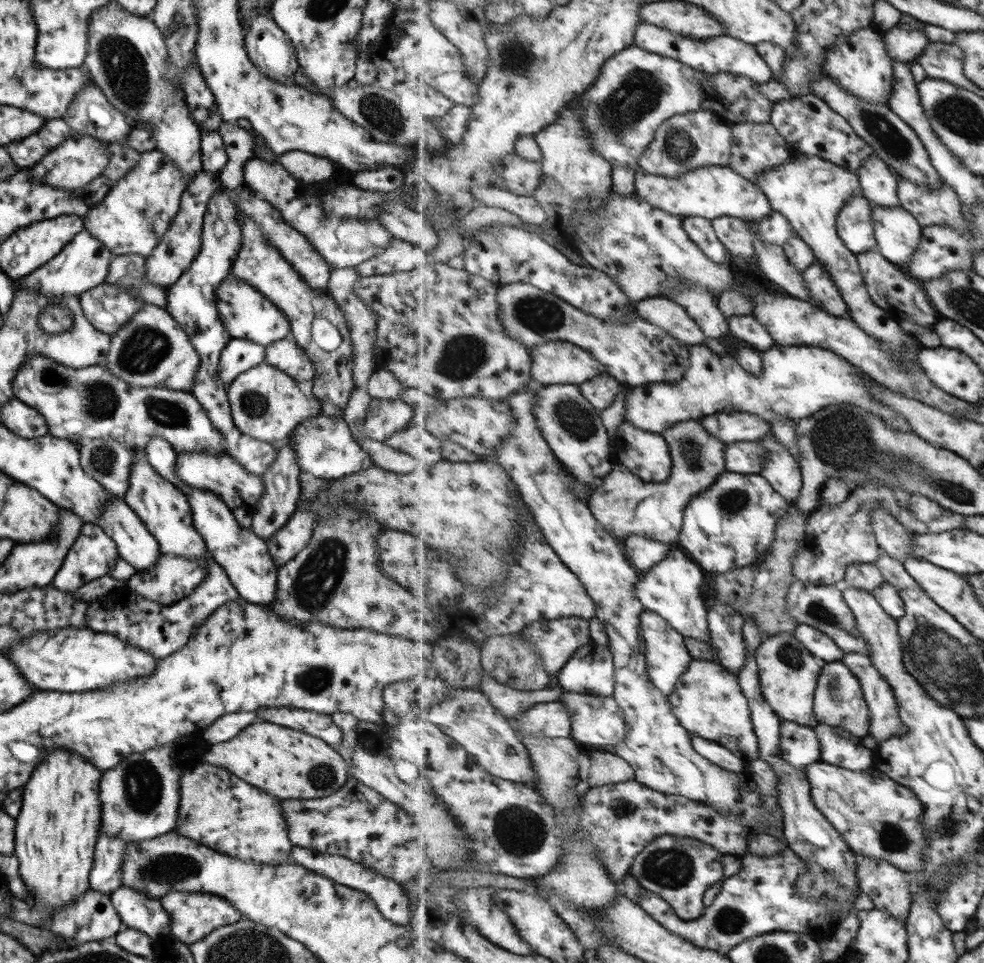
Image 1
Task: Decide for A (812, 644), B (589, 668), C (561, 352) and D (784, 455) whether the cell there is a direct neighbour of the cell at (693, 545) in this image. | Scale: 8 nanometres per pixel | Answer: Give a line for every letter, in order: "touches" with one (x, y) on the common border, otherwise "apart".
A: apart
B: apart
C: apart
D: touches (775, 489)

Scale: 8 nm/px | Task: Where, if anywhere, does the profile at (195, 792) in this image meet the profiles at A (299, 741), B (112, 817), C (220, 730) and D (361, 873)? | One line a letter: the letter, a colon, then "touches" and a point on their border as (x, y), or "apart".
A: touches (241, 779)
B: touches (179, 793)
C: apart
D: touches (288, 853)

